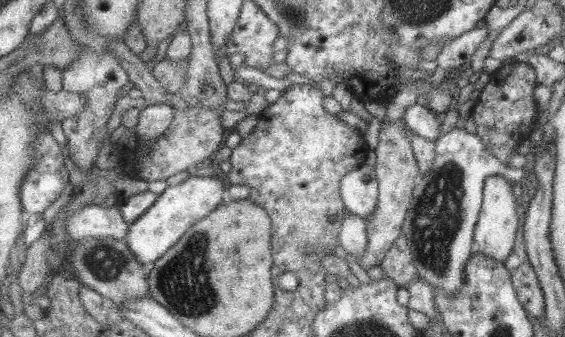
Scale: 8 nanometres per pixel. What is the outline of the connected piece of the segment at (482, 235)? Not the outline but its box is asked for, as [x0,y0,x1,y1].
[474,176,519,262]

